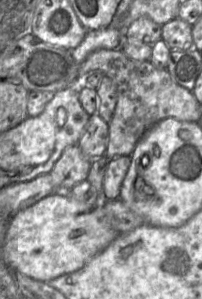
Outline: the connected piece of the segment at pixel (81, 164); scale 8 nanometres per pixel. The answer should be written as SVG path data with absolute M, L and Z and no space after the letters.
M78 144L68 146L50 171L55 192L69 192L76 184L86 180L91 167L91 160L81 151Z

